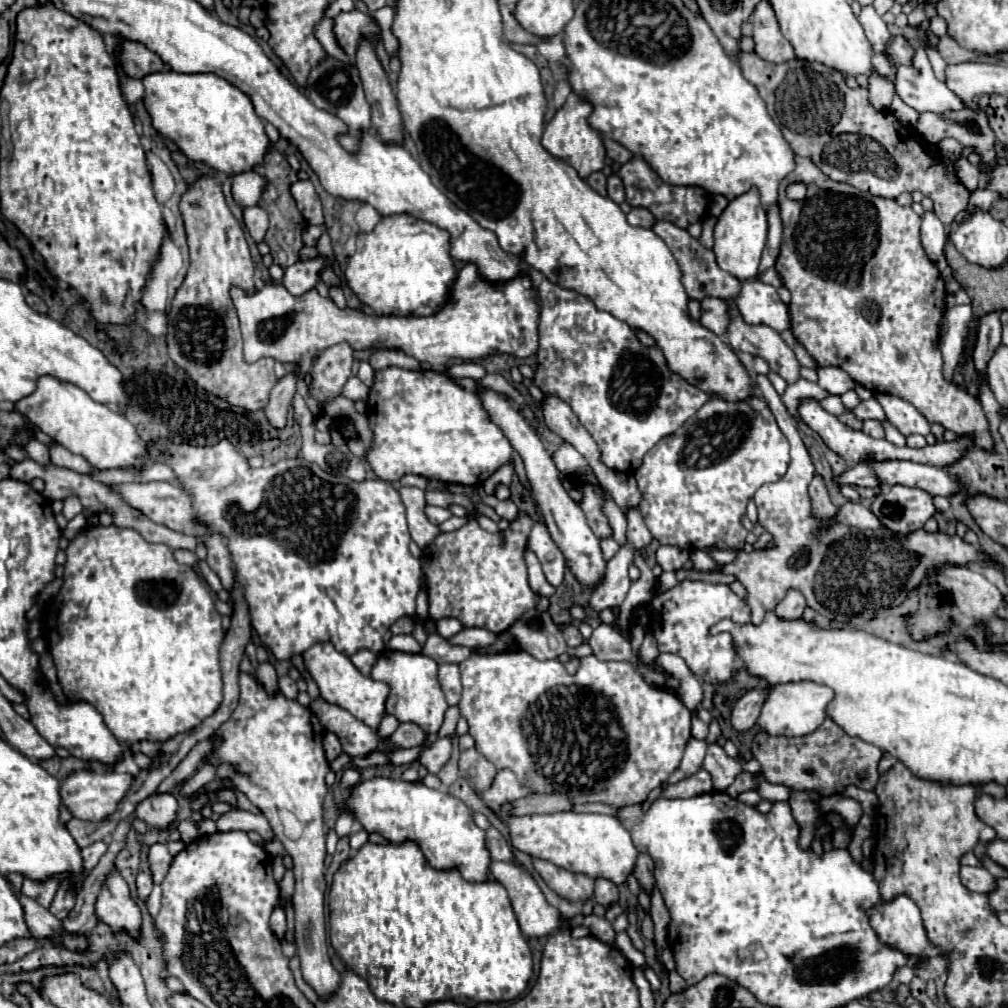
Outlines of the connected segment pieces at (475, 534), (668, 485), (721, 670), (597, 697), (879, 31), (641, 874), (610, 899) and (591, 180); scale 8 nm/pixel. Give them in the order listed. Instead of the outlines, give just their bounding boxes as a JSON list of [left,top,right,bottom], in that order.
[[422,510,538,634],[636,396,790,552],[650,580,750,684],[458,652,690,808],[858,6,890,52],[634,854,656,894],[594,880,618,908],[586,172,606,196]]

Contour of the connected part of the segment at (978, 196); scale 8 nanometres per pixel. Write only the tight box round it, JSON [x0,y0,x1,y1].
[970,190,998,210]

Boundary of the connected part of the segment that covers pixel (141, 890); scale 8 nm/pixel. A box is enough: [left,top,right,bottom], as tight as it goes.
[136,872,154,900]

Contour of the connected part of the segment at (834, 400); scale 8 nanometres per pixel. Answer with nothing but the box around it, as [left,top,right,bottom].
[822,396,846,416]

